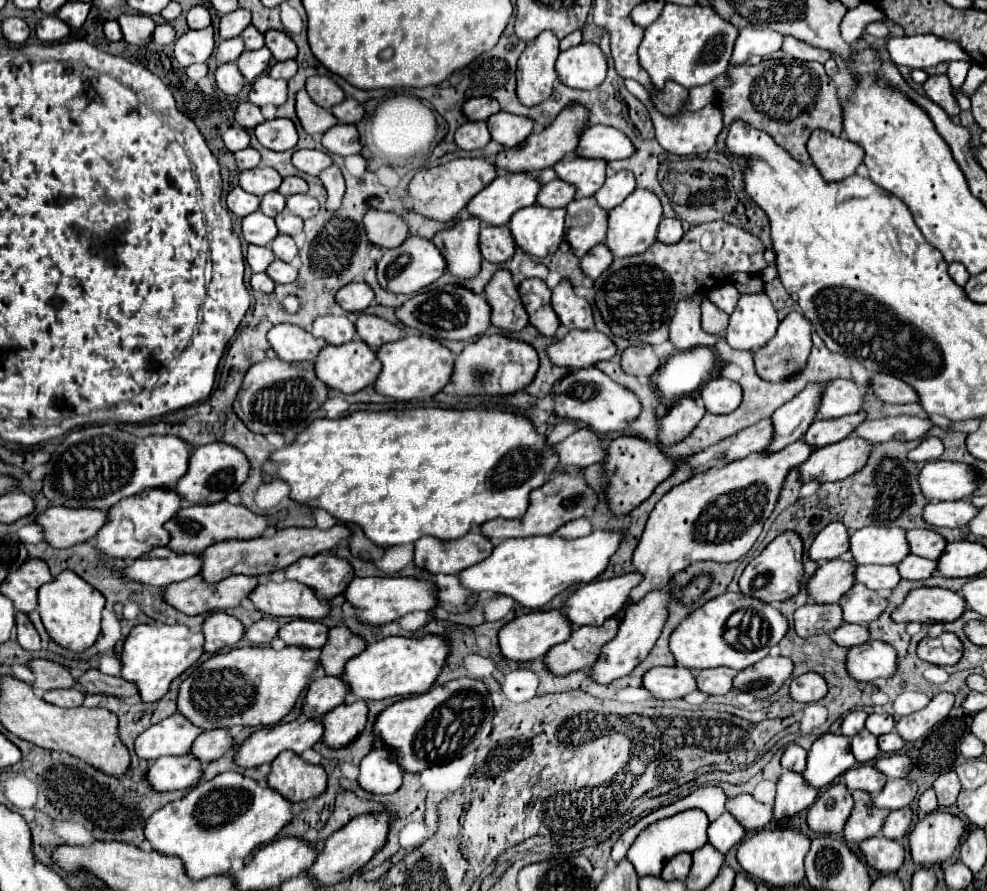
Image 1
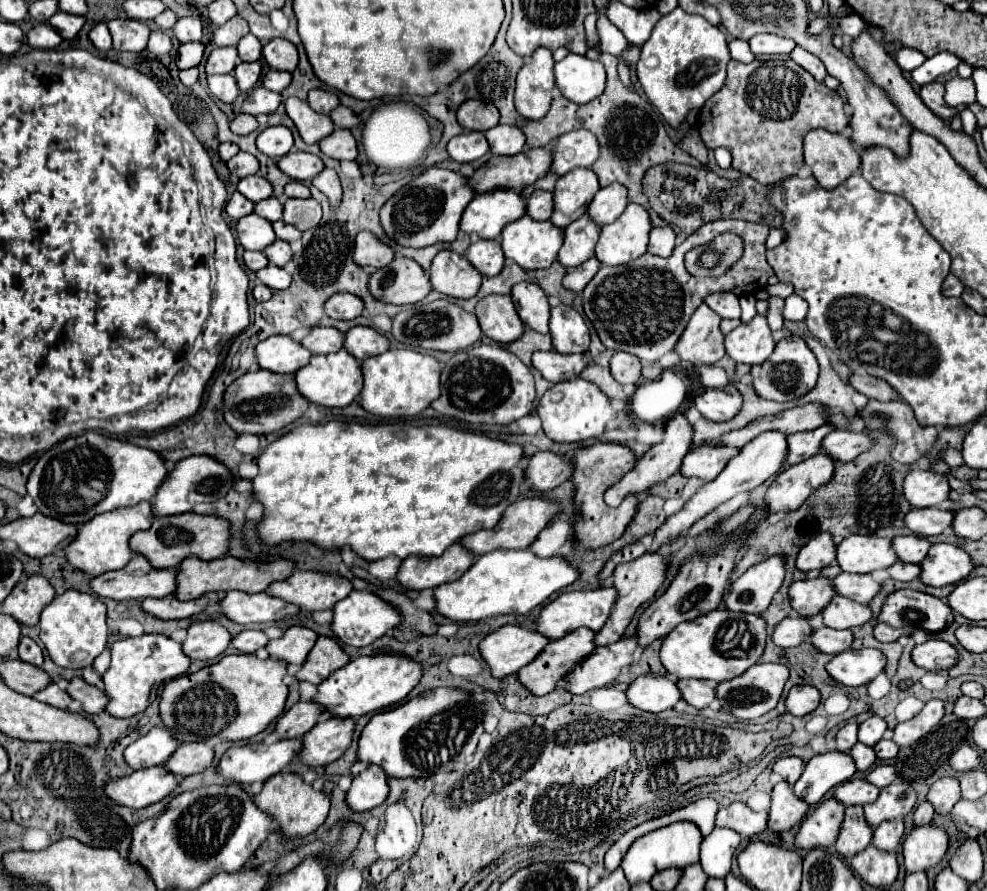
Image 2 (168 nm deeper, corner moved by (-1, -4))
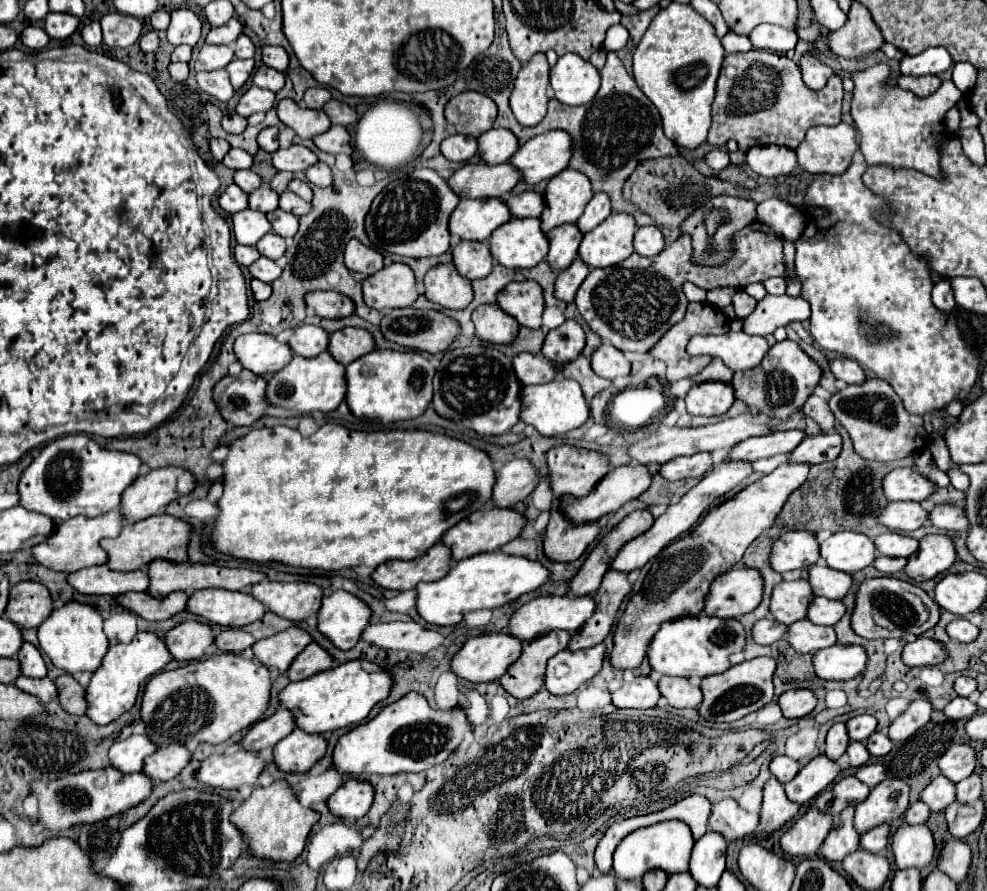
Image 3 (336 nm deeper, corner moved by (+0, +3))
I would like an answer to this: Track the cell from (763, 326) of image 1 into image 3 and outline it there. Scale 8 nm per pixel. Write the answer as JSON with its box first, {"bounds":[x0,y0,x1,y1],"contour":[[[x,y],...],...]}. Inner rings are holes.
{"bounds":[688,333,768,371],"contour":[[[746,333],[728,335],[694,335],[688,341],[690,355],[710,355],[720,357],[730,371],[748,371],[760,365],[762,357],[768,353],[768,343],[764,337]]]}

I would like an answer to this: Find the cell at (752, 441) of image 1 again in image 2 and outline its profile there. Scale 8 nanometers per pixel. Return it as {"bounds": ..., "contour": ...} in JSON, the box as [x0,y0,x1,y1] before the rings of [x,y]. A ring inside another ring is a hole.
{"bounds":[681,446,739,480],"contour":[[[699,446],[695,450],[689,450],[689,454],[683,458],[681,474],[683,476],[699,476],[703,480],[713,480],[717,474],[721,474],[723,466],[727,466],[729,458],[737,454],[739,448],[735,446]]]}

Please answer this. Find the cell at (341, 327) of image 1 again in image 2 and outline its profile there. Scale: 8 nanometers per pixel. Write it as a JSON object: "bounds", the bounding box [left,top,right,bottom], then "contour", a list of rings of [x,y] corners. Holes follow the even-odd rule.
{"bounds":[301,326,345,354],"contour":[[[315,326],[311,332],[301,340],[301,344],[311,354],[333,354],[339,352],[345,346],[345,336],[337,328],[327,326]]]}

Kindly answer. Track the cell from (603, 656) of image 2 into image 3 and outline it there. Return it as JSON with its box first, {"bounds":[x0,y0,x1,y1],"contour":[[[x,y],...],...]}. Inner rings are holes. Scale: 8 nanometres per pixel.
{"bounds":[544,645,604,695],"contour":[[[596,645],[580,651],[560,651],[556,653],[546,667],[544,687],[552,695],[574,693],[582,683],[590,681],[602,667],[604,645]]]}

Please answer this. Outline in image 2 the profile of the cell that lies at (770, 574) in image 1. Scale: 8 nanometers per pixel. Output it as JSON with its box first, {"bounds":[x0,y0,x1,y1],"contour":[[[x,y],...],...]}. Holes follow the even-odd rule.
{"bounds":[725,554,785,614],"contour":[[[781,554],[751,566],[743,576],[739,576],[733,584],[729,594],[725,596],[725,608],[737,612],[751,612],[763,614],[781,582],[785,580],[785,558]]]}

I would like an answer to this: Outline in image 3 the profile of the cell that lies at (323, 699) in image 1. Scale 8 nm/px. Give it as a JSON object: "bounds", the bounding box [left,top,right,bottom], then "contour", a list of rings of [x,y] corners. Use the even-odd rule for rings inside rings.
{"bounds":[240,709,294,753],"contour":[[[278,709],[272,717],[258,721],[254,727],[250,727],[250,731],[242,737],[240,745],[242,749],[248,751],[260,751],[262,753],[271,753],[271,748],[284,739],[286,735],[290,735],[290,731],[294,729],[294,719],[286,709]]]}

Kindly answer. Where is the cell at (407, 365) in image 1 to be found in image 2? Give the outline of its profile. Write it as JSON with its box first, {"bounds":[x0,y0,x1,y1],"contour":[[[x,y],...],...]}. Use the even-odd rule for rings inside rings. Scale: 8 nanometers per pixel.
{"bounds":[361,348,441,418],"contour":[[[409,348],[387,350],[385,354],[367,358],[363,362],[363,390],[361,406],[383,418],[407,418],[425,410],[437,396],[441,386],[441,364],[429,356]]]}

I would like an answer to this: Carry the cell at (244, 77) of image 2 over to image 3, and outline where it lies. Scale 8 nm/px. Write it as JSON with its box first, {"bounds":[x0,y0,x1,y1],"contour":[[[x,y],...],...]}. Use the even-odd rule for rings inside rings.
{"bounds":[226,59,254,89],"contour":[[[234,59],[232,63],[228,63],[226,71],[230,75],[230,81],[232,81],[232,87],[234,89],[240,89],[248,77],[252,75],[252,69],[254,69],[254,59]]]}

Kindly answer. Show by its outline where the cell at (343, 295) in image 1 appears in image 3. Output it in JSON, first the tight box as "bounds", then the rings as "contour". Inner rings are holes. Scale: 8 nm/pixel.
{"bounds":[306,291,354,319],"contour":[[[308,291],[306,305],[324,319],[342,319],[354,313],[354,303],[336,291]]]}

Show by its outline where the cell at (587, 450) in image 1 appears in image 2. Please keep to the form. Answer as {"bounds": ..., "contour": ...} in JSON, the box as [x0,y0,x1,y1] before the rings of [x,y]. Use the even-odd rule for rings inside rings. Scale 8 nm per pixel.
{"bounds":[525,450,573,492],"contour":[[[551,450],[531,456],[529,466],[525,470],[525,476],[531,480],[531,486],[541,492],[553,490],[561,482],[569,480],[571,474],[573,474],[573,460]]]}

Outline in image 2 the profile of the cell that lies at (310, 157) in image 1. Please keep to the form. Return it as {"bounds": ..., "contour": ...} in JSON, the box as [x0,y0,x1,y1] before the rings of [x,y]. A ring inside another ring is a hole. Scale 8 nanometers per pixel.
{"bounds":[277,152,323,180],"contour":[[[289,152],[279,158],[277,166],[293,180],[313,180],[323,168],[323,160],[309,152]]]}

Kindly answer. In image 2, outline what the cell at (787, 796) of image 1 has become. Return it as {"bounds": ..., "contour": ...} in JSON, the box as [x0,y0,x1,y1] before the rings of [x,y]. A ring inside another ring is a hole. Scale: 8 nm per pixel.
{"bounds":[767,782,809,832],"contour":[[[777,782],[771,794],[771,810],[769,810],[769,822],[767,826],[773,832],[783,832],[783,830],[791,830],[795,824],[799,824],[807,810],[809,804],[801,802],[795,794],[793,788],[787,782]]]}

